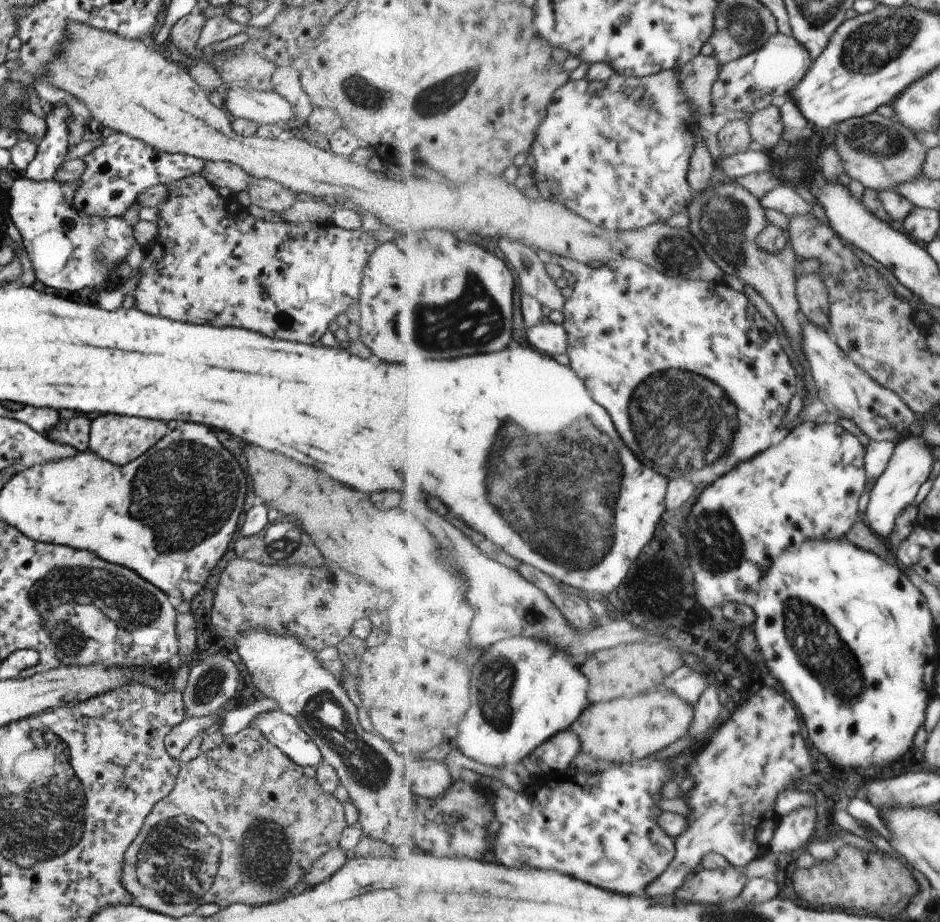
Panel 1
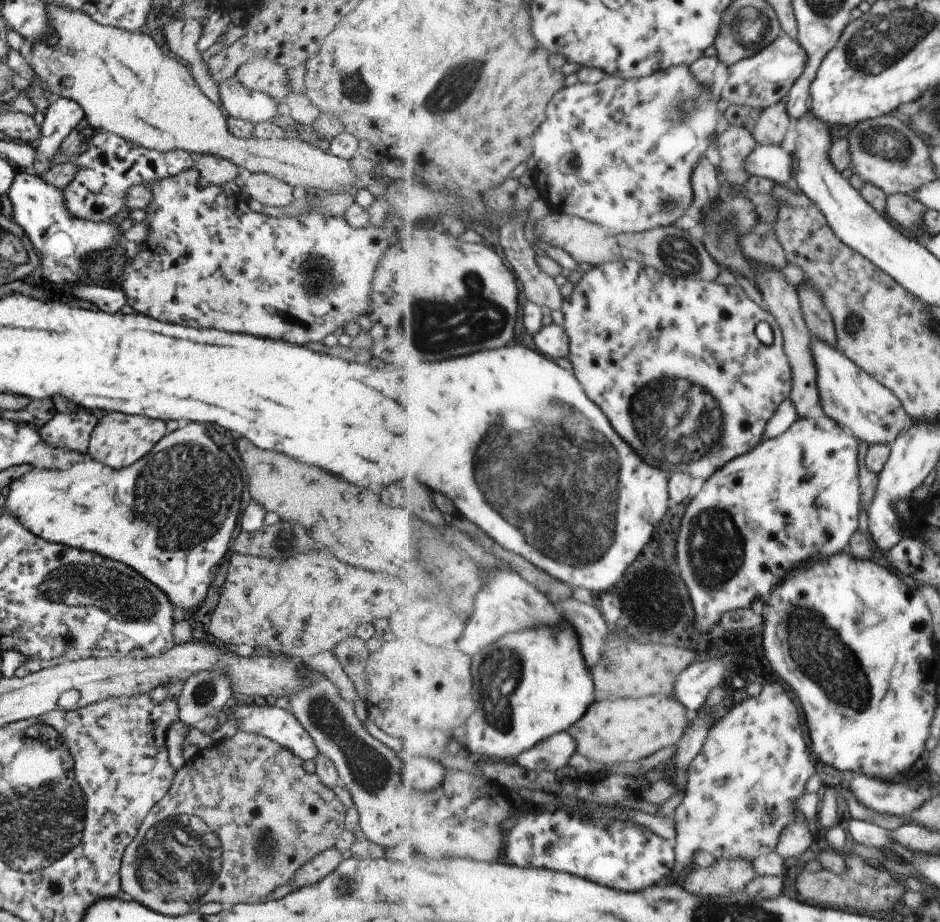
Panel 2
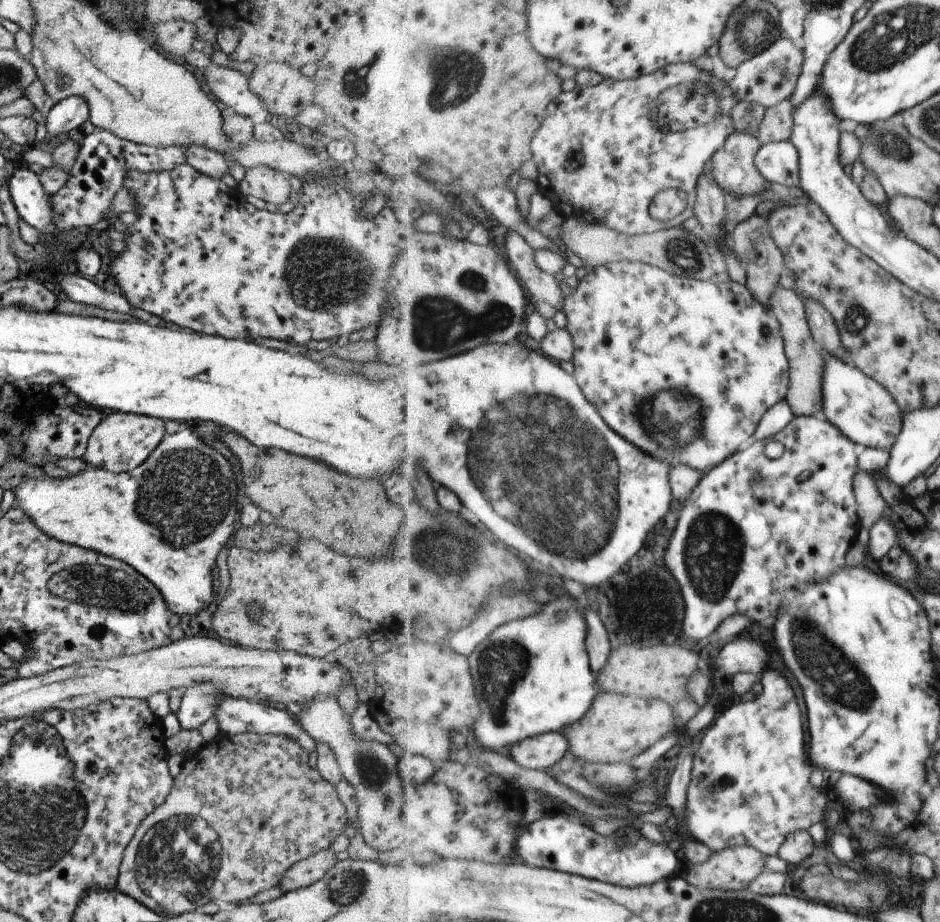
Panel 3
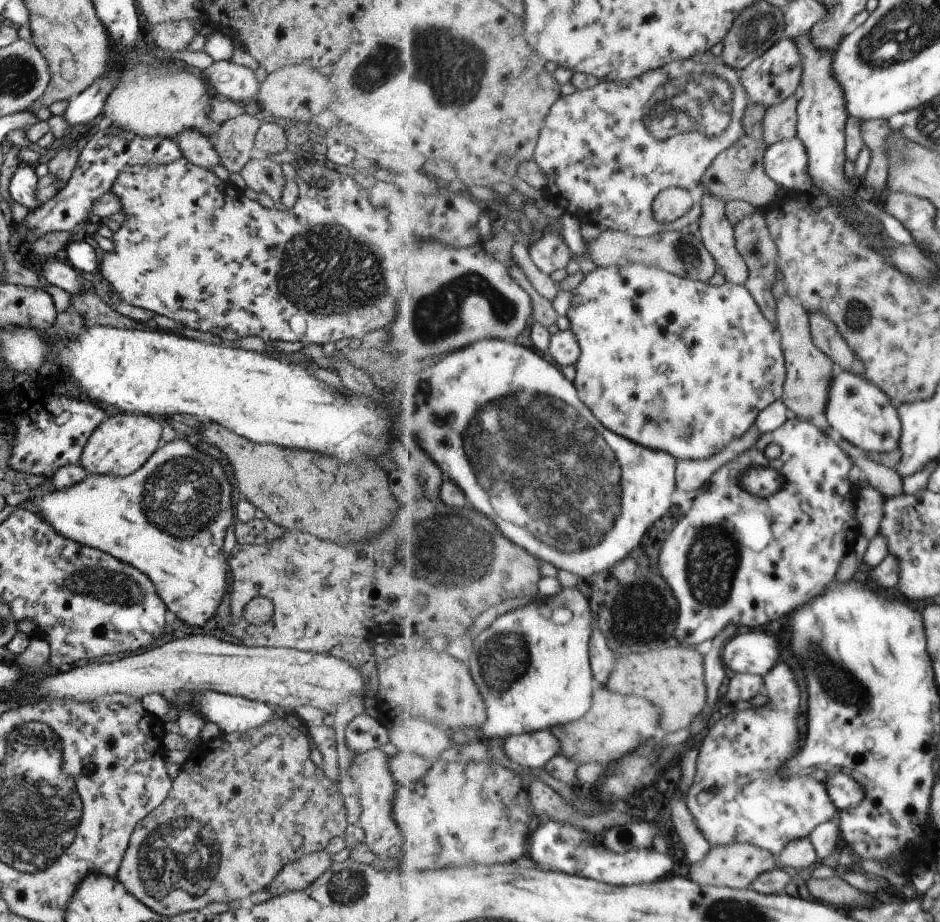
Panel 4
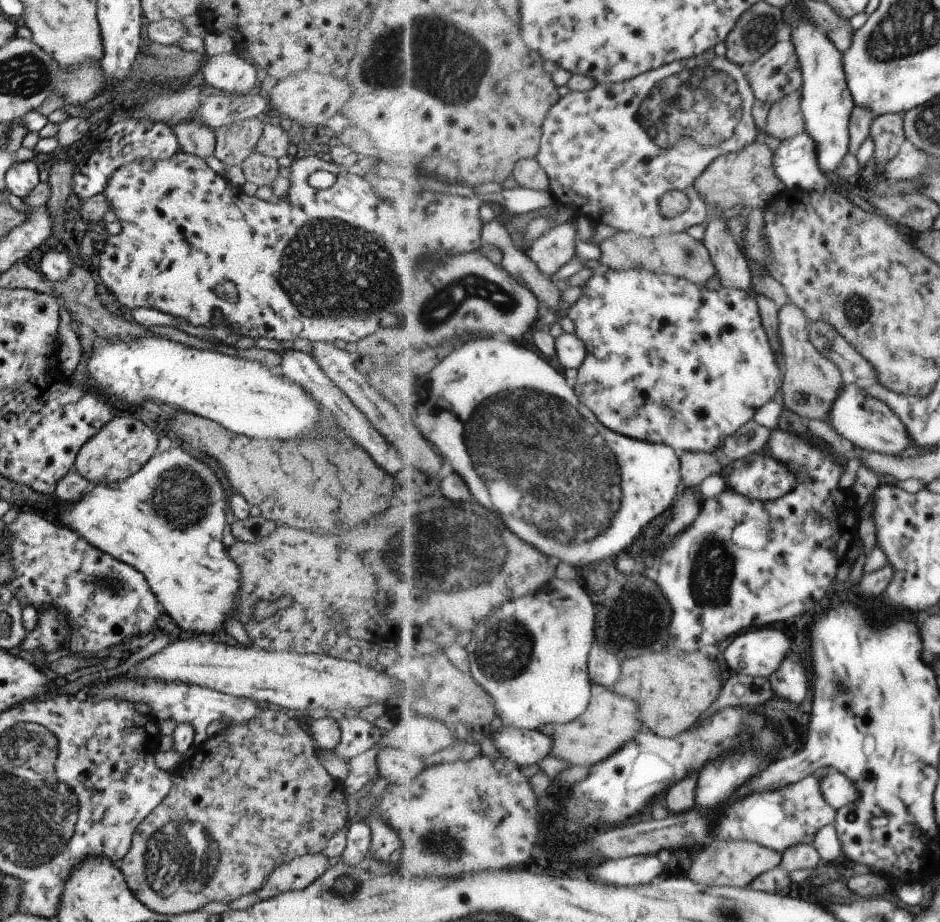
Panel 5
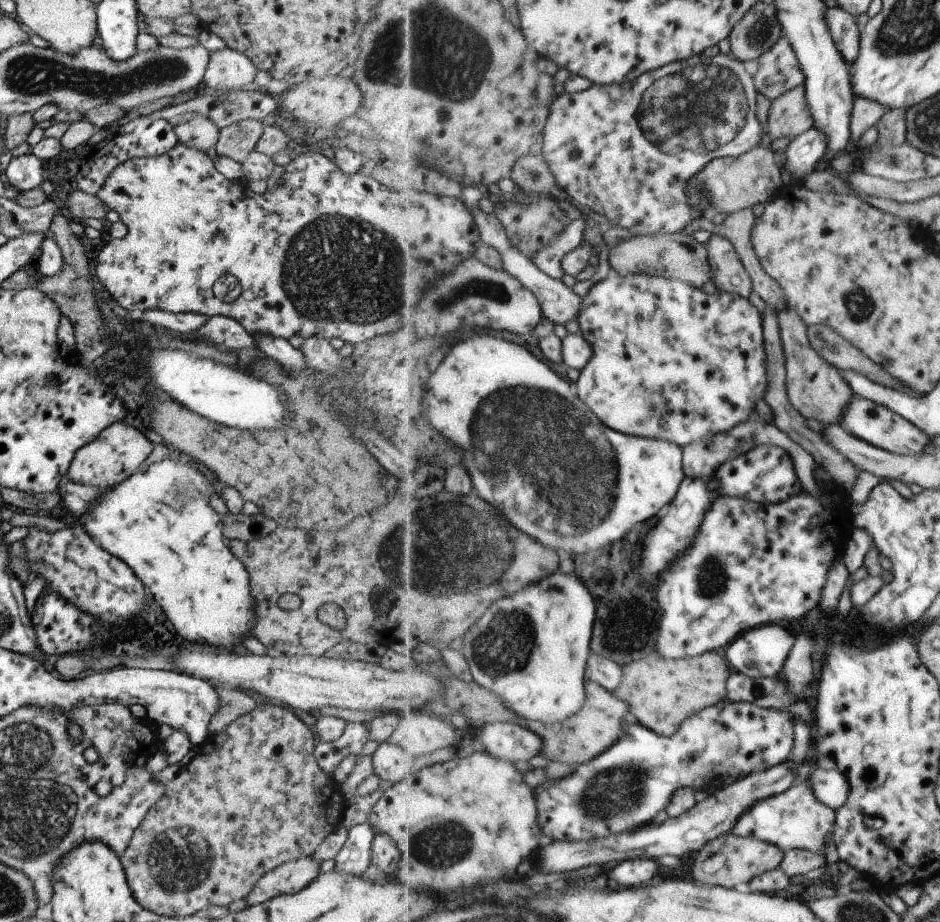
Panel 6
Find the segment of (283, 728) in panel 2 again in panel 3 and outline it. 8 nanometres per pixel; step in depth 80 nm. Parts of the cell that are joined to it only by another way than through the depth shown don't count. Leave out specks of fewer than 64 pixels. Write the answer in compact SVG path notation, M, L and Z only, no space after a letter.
M225 696L218 700L212 716L217 721L218 730L225 733L232 735L239 733L287 735L290 739L295 739L307 754L315 751L316 748L314 740L298 726L295 717L285 710L280 711L259 702L249 702L249 700L239 697Z

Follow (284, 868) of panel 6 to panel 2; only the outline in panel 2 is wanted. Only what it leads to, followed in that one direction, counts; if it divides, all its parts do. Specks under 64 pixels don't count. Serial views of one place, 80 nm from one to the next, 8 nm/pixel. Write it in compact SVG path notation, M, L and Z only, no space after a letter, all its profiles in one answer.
M331 847L322 853L312 856L307 862L304 862L288 880L289 886L301 888L309 884L319 882L329 872L335 870L335 867L342 861L341 853Z

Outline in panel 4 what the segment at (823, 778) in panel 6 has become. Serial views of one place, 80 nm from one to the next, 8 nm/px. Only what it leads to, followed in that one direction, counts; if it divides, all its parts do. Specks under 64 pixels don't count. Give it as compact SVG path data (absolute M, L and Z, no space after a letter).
M845 773L829 775L824 784L839 810L859 806L866 795L865 790L861 788L861 784Z

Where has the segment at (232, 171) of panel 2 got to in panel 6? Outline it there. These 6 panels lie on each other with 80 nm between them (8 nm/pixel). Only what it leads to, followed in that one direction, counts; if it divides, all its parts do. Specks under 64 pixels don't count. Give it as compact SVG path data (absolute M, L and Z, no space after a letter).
M185 112L172 126L176 139L188 147L209 150L218 139L218 128L206 116Z

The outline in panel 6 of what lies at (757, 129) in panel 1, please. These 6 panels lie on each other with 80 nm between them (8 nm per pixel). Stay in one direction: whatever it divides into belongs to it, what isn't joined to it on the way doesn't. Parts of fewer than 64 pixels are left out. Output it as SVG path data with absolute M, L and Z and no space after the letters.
M805 85L791 89L771 102L768 115L768 132L771 140L792 140L815 126Z

